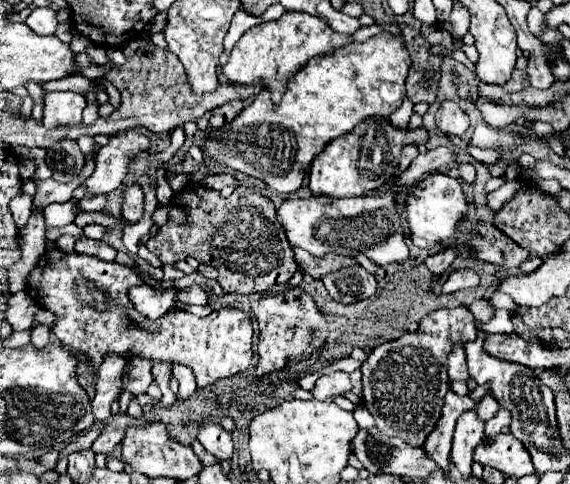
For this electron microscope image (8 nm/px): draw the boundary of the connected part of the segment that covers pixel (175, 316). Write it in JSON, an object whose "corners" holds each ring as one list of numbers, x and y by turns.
{"corners":[[60,249,46,251,40,257,34,271,26,279,28,295,40,307,44,307,56,315,52,333,68,349,74,349,74,351,86,355,86,359,92,367,100,367,106,353,116,353,124,359,148,359,152,363,184,365,184,367,192,369,198,389,210,387,216,381,238,375,250,367,254,329,252,329,252,319,246,311,240,311,234,307,224,307,224,309,214,311,208,317,196,317,188,311,166,311,158,319,148,319,134,307,134,303,128,297,128,291,136,285,144,285,144,281,140,275,136,275,126,265,120,265,116,261,106,263,102,259,94,259,88,255,78,255,78,253,64,253]]}

